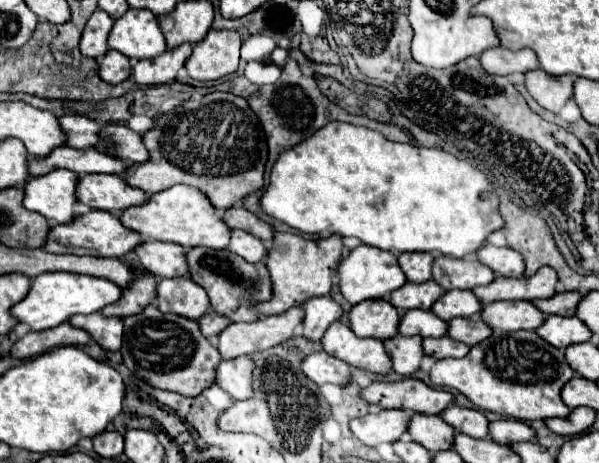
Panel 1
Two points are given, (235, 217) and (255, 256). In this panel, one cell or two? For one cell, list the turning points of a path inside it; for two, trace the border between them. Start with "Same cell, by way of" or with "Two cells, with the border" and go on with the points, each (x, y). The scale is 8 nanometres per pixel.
Two cells, with the border (231, 229), (245, 230), (269, 245)

